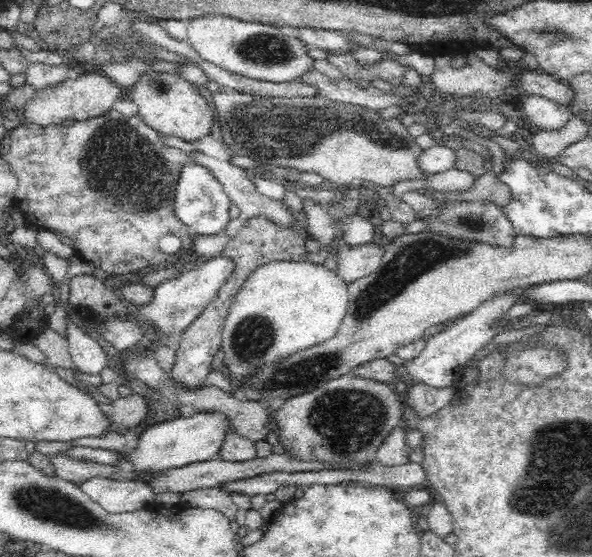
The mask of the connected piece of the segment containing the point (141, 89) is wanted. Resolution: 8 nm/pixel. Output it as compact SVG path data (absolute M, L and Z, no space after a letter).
M165 71L148 73L140 83L128 87L127 92L128 98L136 103L139 115L150 128L157 130L160 135L191 143L198 142L212 132L214 110L199 94L198 86Z

